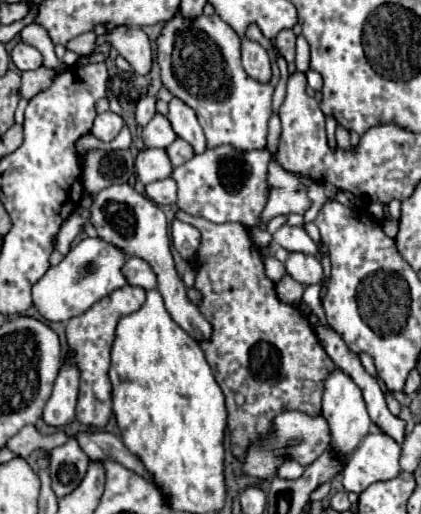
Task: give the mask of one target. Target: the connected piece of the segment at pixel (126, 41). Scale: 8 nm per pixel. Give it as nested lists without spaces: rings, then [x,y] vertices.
[[[116,27],[104,37],[97,37],[96,46],[112,43],[114,49],[132,65],[138,75],[148,75],[152,69],[152,49],[148,35],[138,27]]]

